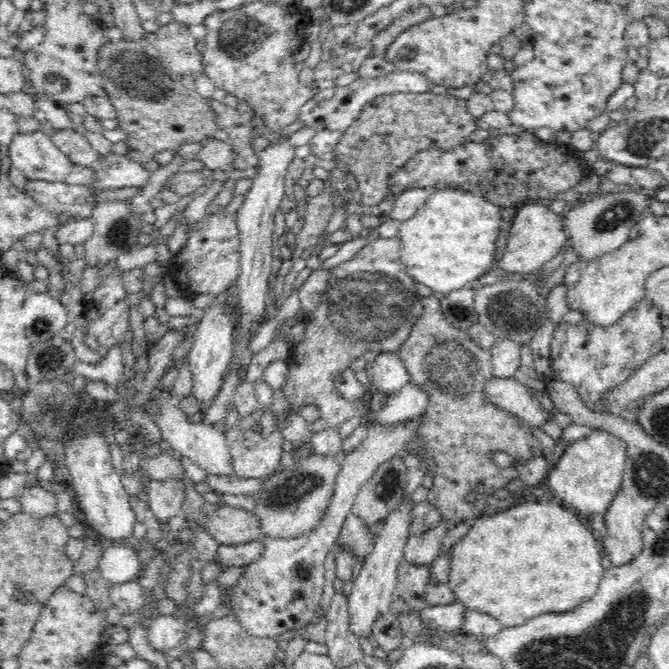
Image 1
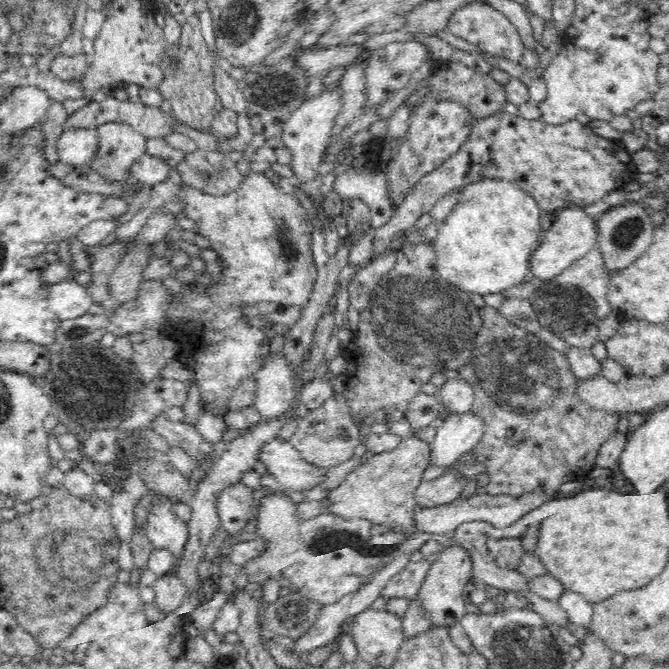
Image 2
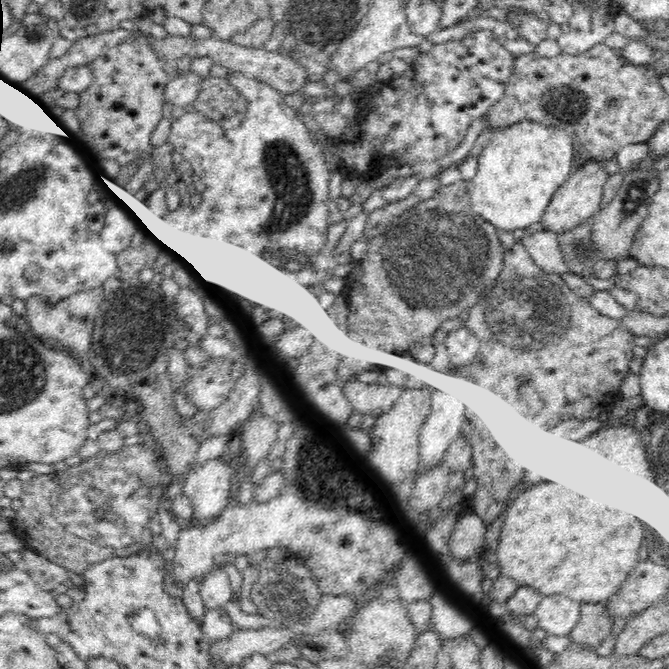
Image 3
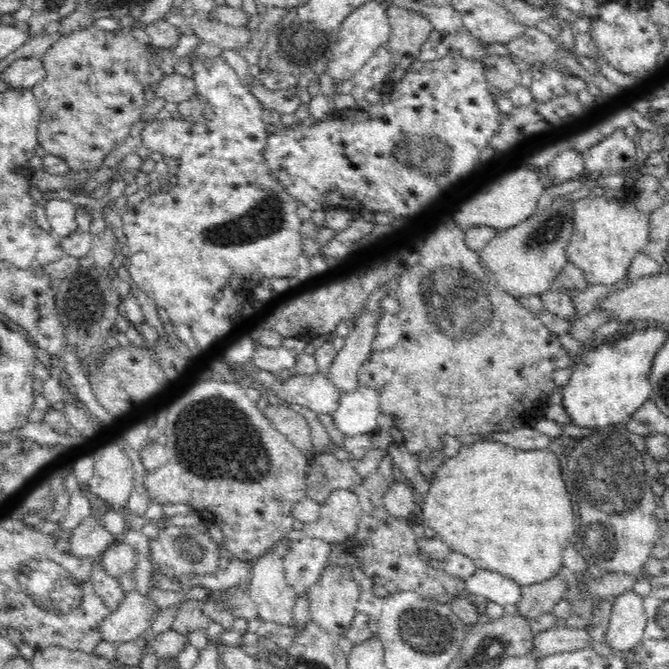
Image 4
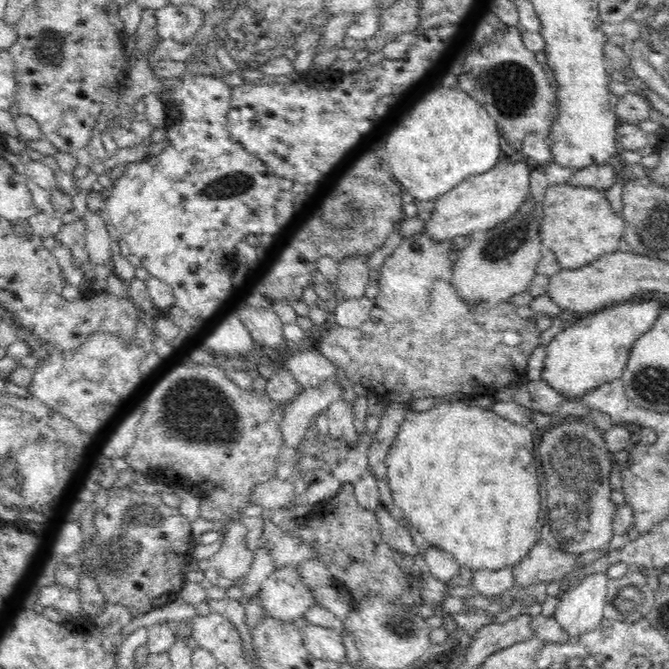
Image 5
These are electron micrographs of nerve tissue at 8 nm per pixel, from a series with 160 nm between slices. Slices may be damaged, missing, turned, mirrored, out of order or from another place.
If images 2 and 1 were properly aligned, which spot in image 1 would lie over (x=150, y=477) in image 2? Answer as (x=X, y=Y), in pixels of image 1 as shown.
(x=104, y=490)

